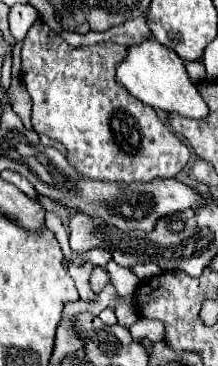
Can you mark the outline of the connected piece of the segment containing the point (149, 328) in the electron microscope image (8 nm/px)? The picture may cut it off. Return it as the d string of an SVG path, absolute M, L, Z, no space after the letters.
M139 318L131 328L131 336L141 344L143 340L149 340L151 344L163 342L163 324L149 320L149 318Z

